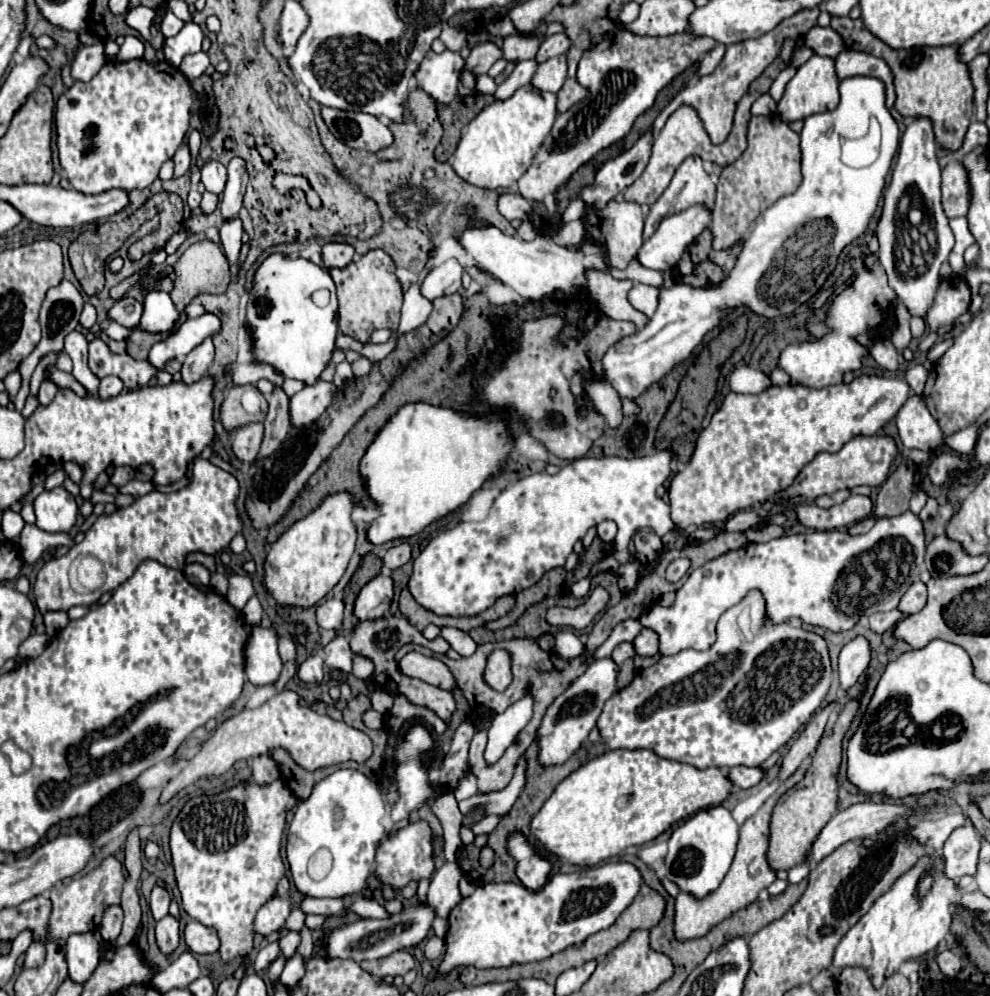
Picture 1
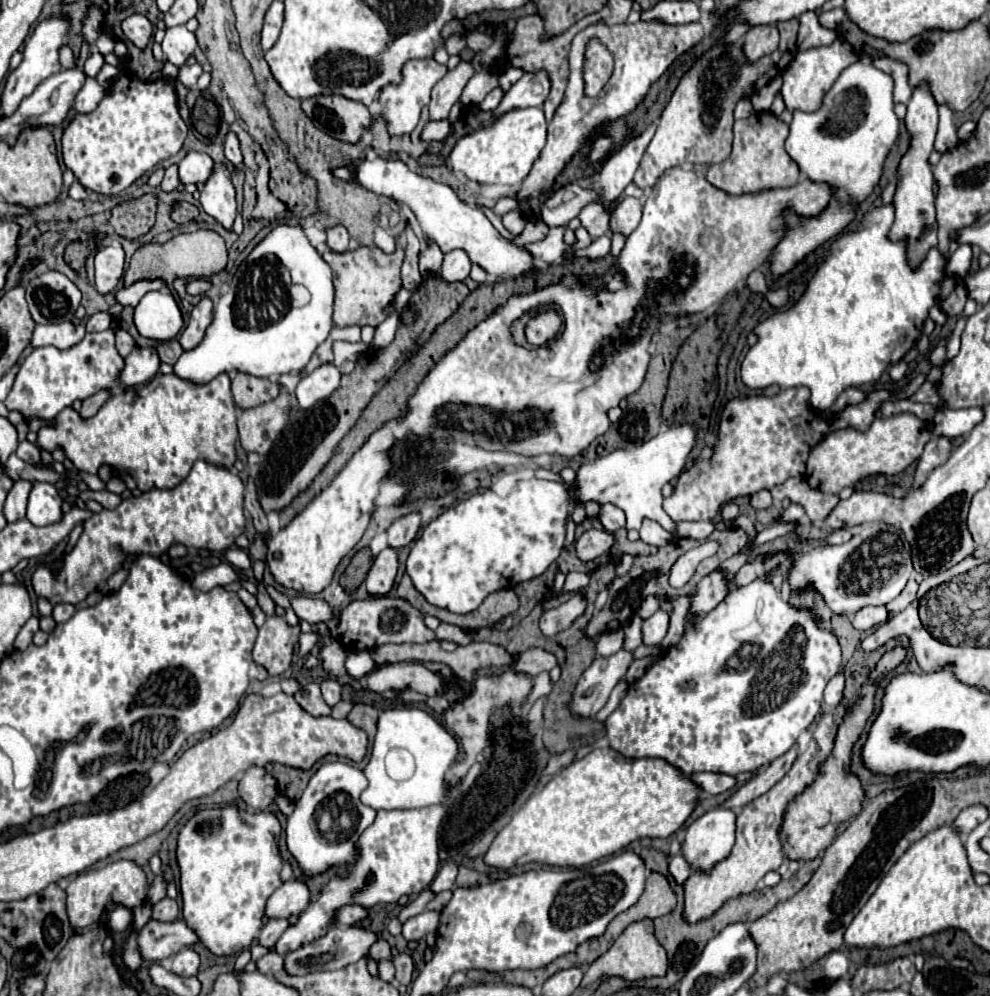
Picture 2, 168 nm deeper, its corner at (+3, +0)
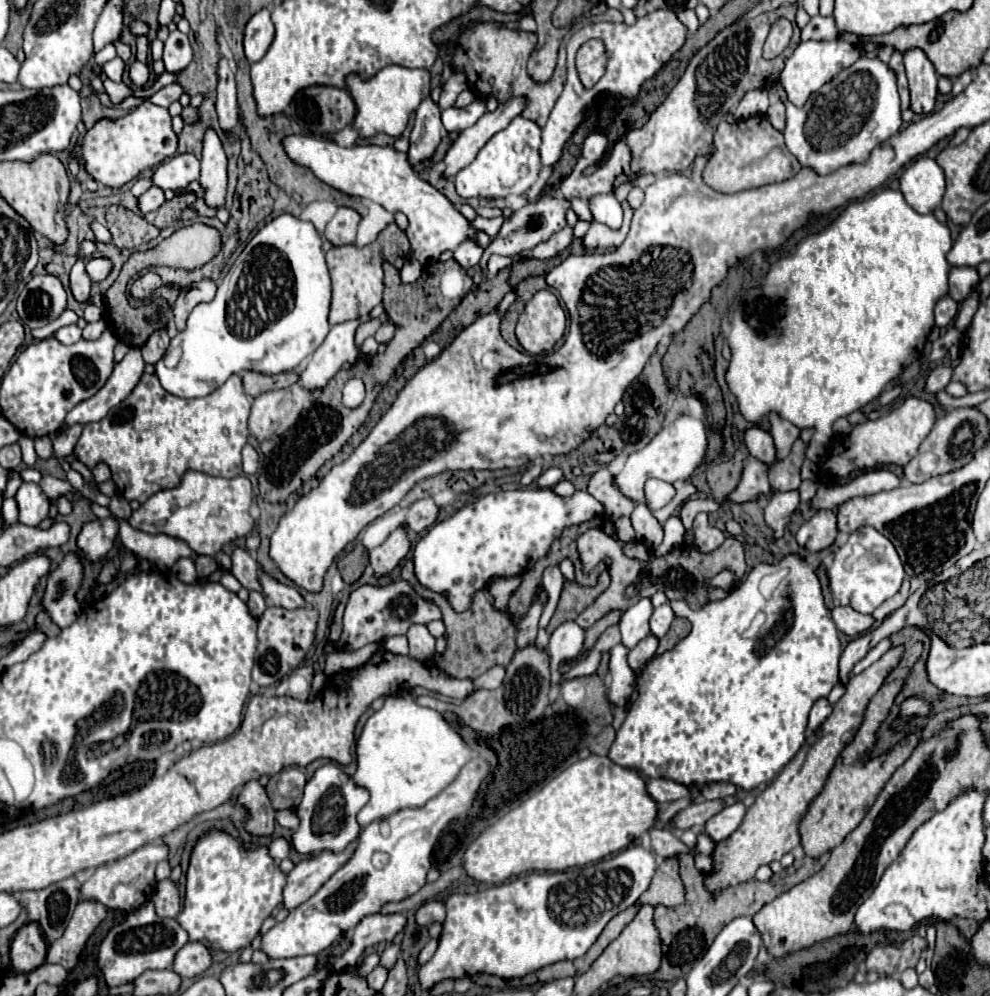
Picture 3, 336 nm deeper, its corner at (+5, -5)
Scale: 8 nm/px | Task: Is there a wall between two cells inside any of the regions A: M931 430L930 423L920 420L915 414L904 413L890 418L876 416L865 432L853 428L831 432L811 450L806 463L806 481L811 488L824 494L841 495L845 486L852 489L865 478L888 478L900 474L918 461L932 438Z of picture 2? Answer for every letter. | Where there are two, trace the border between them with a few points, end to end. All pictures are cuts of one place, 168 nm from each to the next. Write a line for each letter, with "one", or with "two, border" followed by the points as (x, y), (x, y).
A: one

